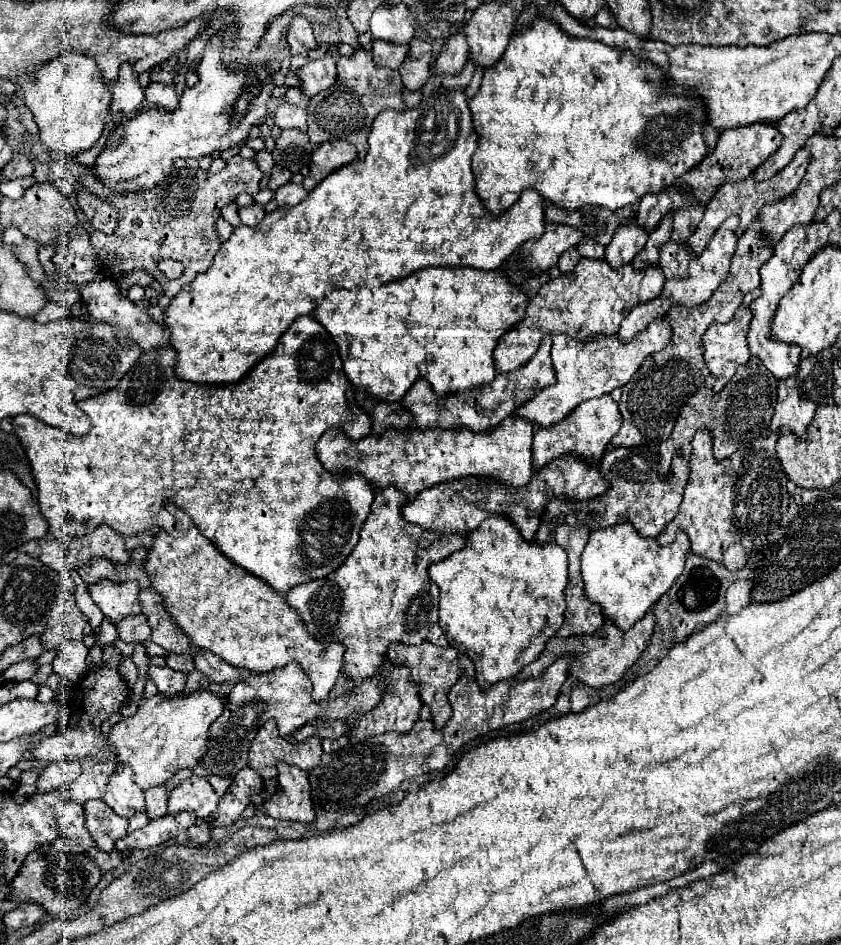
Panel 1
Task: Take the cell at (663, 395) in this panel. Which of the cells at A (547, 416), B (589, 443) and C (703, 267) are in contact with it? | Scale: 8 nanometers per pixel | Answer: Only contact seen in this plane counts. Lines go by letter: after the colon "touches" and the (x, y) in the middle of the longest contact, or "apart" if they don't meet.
A: touches (653, 352)
B: touches (620, 425)
C: touches (716, 287)

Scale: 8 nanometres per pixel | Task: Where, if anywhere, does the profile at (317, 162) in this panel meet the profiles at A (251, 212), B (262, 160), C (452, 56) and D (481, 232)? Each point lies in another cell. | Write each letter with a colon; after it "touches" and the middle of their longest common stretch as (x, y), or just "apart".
A: apart
B: apart
C: apart
D: touches (332, 172)

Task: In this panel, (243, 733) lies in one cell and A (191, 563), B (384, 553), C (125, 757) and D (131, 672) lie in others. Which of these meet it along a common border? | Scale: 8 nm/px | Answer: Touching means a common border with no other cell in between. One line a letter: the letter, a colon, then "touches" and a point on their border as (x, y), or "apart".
A: touches (304, 674)
B: touches (366, 678)
C: touches (210, 727)
D: apart

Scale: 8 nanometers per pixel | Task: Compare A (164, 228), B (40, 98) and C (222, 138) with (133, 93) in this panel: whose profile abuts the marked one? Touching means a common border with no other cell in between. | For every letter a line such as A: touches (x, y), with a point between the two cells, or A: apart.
A: apart
B: touches (110, 101)
C: touches (134, 115)

